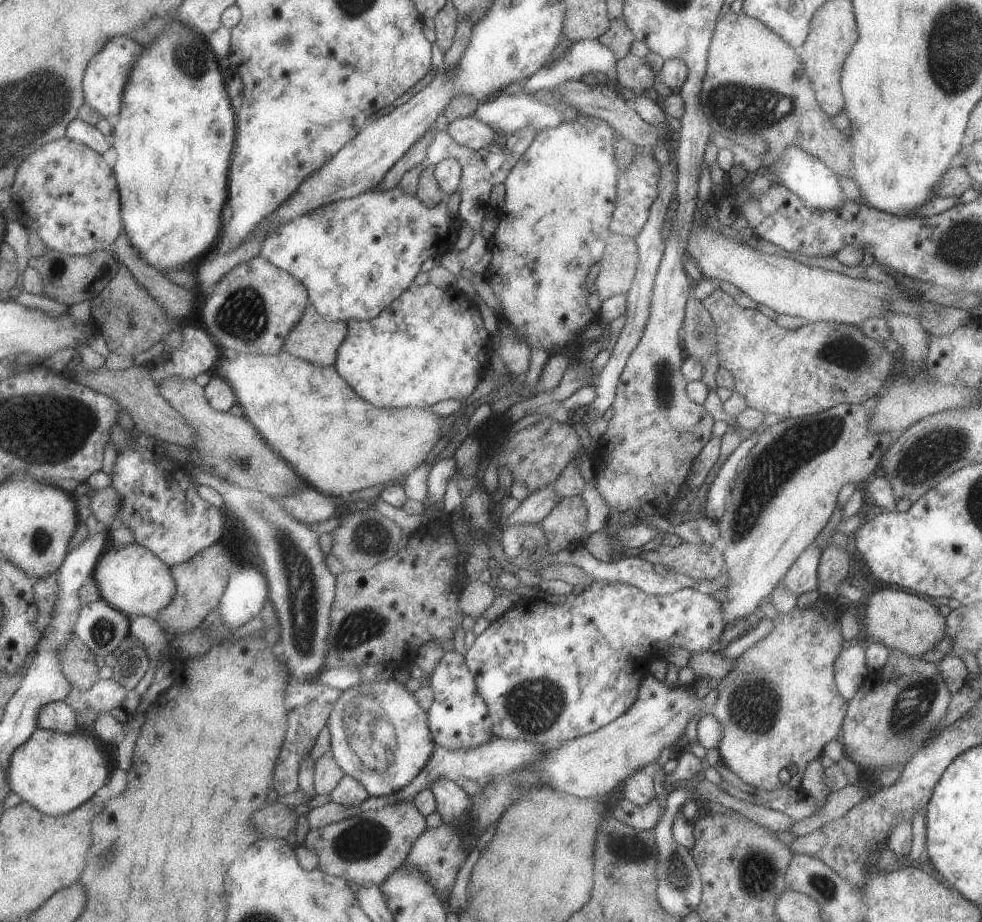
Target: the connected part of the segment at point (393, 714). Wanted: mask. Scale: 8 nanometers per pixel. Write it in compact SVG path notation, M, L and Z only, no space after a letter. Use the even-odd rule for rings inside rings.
M396 674L391 679L345 689L328 720L331 734L330 753L337 759L346 774L362 782L373 797L389 796L410 785L431 760L436 744L428 711L423 709L417 696L398 677Z

